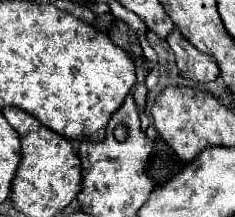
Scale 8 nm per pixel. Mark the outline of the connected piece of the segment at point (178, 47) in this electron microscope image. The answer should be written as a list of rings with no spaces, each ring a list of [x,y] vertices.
[[[177,28],[169,34],[167,42],[177,56],[177,68],[181,70],[181,74],[187,80],[193,80],[197,84],[205,84],[205,82],[211,82],[219,76],[219,66],[213,60],[213,56],[199,52],[187,38],[183,38],[183,34]]]

